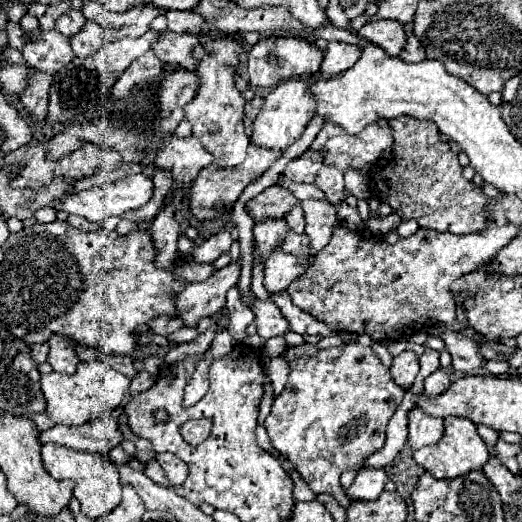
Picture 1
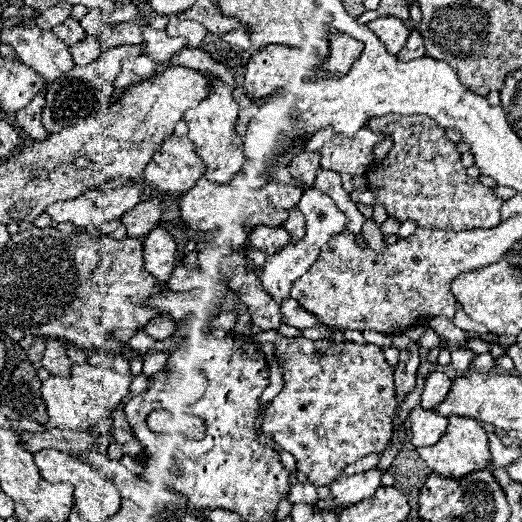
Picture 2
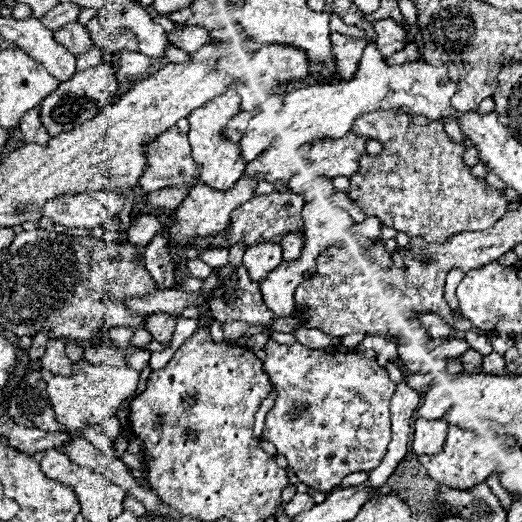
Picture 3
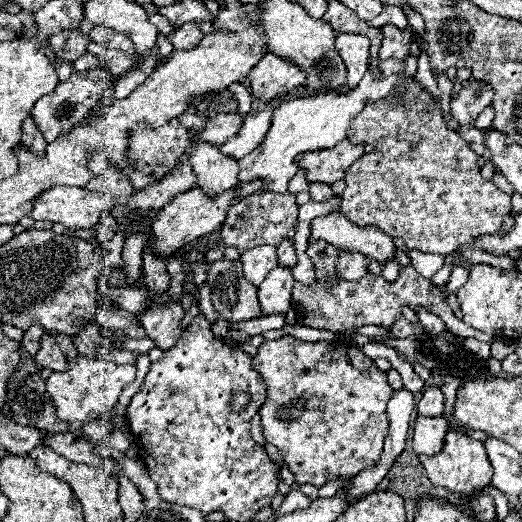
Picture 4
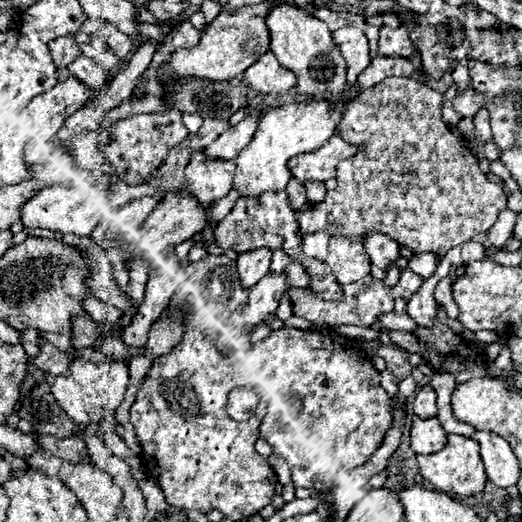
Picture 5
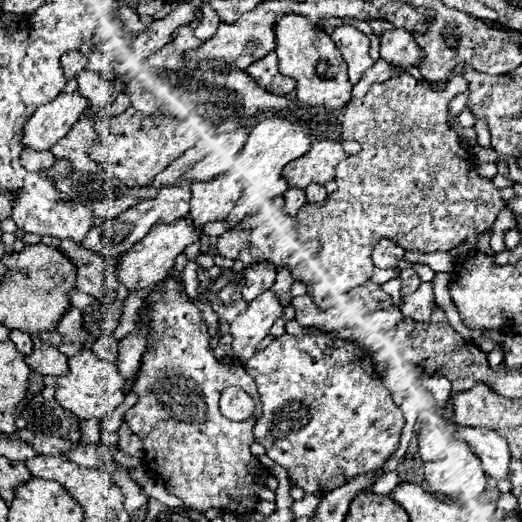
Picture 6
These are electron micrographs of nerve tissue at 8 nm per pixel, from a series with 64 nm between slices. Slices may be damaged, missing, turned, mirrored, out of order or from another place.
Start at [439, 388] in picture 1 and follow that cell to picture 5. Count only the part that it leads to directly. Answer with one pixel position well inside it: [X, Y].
[425, 405]

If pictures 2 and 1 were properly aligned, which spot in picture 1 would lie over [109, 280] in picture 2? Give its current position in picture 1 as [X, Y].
[111, 276]

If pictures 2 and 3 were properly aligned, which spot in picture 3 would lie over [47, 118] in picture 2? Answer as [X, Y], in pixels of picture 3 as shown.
[51, 118]

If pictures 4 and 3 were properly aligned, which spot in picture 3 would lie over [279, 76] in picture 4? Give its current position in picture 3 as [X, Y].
[277, 72]

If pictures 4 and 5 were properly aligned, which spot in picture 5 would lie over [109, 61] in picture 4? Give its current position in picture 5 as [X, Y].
[106, 57]

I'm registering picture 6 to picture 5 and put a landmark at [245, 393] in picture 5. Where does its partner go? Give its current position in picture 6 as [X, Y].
[244, 394]

